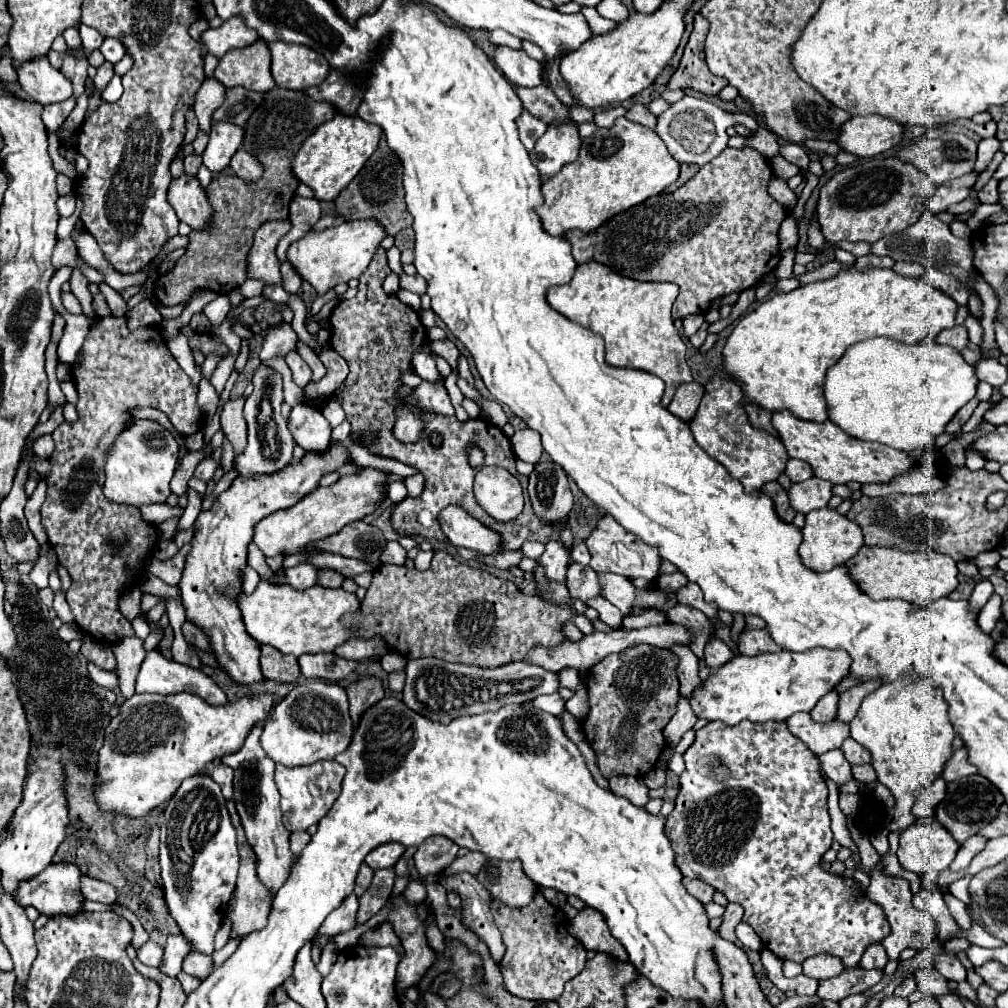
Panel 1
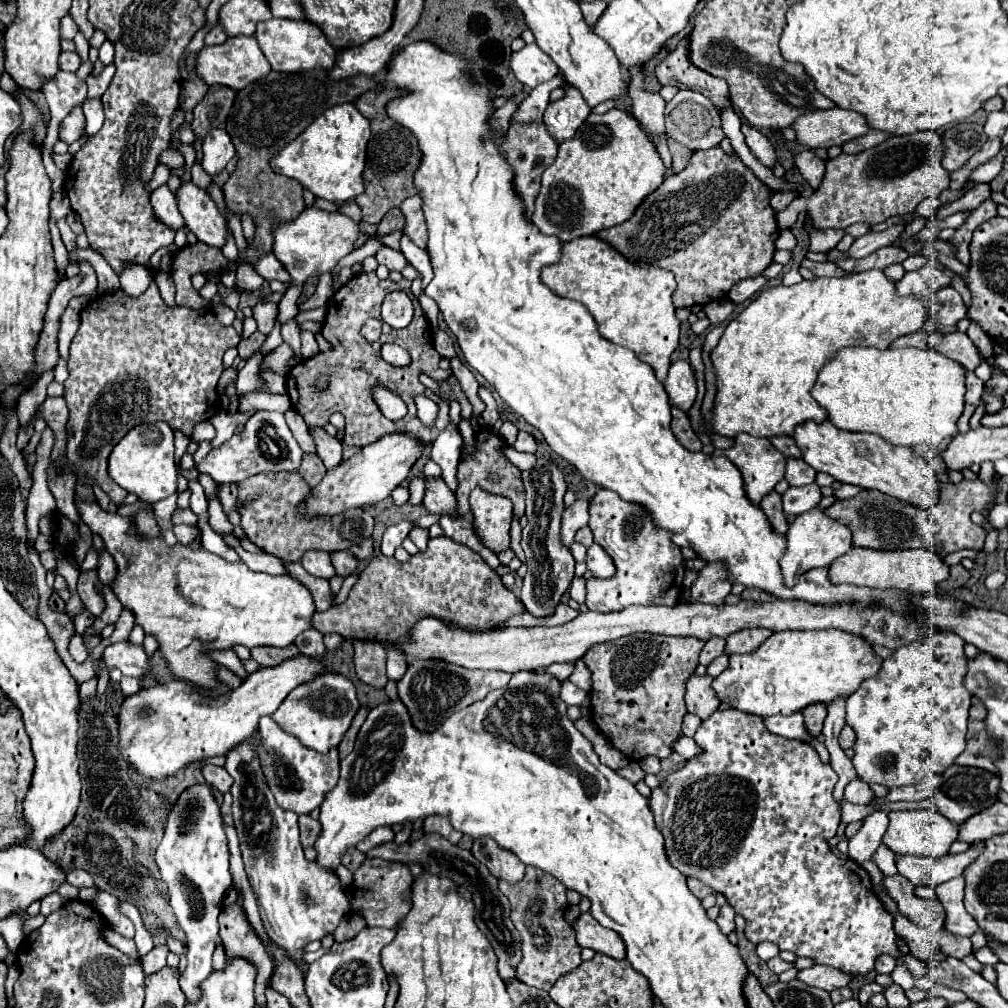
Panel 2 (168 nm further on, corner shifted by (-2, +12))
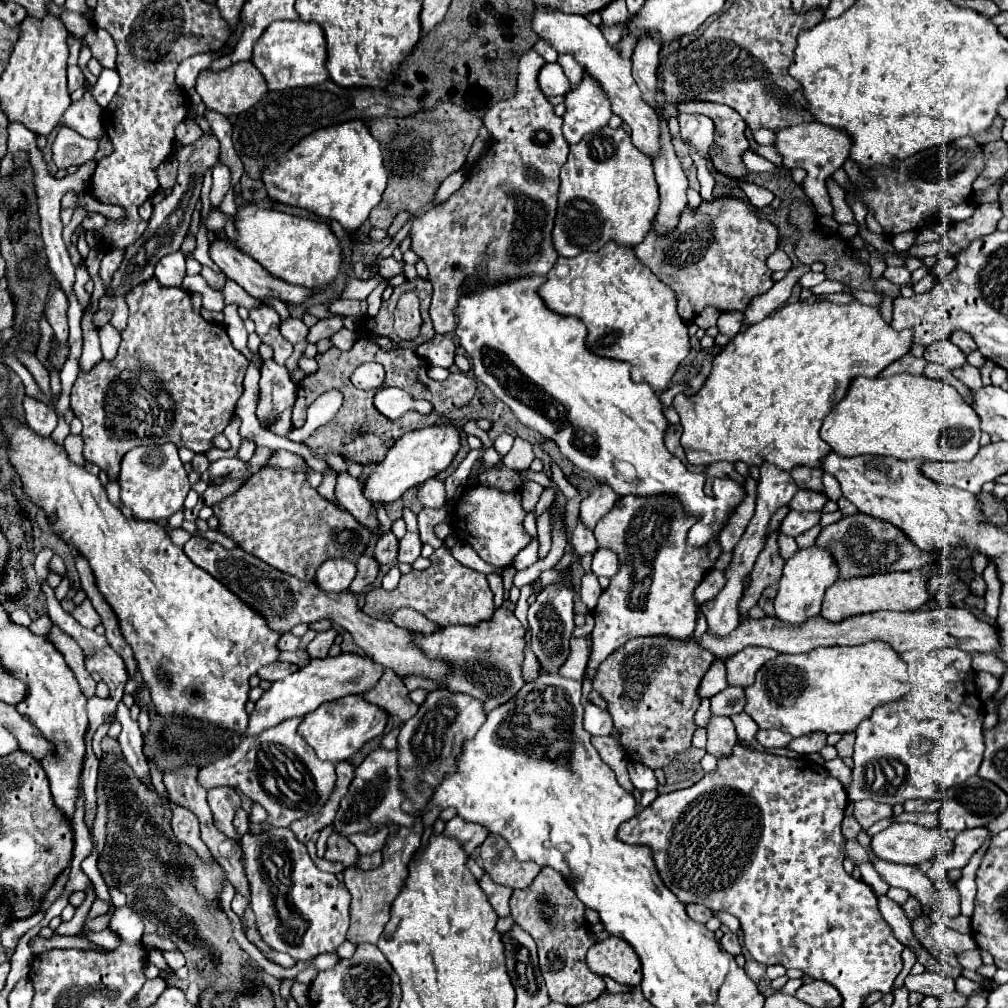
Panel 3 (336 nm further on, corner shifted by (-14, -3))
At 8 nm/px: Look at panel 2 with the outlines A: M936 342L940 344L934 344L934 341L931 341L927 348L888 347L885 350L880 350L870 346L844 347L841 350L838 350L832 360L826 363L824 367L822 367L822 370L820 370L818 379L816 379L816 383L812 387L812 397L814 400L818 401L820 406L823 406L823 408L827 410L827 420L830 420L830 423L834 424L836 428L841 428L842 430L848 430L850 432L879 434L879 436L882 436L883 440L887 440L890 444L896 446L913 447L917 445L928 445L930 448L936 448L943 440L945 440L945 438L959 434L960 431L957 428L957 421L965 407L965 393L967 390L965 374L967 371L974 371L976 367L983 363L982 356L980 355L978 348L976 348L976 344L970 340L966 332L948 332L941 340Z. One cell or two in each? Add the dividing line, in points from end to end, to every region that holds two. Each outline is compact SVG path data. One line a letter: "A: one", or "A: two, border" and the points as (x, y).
A: two, border (929, 347), (956, 359), (967, 370)

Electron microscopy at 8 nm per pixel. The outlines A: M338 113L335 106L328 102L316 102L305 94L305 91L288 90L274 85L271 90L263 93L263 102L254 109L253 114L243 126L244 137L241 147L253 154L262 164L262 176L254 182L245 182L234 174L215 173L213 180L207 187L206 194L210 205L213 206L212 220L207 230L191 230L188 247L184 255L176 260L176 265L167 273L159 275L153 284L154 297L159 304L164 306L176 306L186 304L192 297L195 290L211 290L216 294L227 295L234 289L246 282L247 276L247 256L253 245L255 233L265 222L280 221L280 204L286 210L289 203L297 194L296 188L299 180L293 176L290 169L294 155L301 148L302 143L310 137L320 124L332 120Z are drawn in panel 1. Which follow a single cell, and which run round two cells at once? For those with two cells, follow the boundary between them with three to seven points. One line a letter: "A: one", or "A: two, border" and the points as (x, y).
A: one

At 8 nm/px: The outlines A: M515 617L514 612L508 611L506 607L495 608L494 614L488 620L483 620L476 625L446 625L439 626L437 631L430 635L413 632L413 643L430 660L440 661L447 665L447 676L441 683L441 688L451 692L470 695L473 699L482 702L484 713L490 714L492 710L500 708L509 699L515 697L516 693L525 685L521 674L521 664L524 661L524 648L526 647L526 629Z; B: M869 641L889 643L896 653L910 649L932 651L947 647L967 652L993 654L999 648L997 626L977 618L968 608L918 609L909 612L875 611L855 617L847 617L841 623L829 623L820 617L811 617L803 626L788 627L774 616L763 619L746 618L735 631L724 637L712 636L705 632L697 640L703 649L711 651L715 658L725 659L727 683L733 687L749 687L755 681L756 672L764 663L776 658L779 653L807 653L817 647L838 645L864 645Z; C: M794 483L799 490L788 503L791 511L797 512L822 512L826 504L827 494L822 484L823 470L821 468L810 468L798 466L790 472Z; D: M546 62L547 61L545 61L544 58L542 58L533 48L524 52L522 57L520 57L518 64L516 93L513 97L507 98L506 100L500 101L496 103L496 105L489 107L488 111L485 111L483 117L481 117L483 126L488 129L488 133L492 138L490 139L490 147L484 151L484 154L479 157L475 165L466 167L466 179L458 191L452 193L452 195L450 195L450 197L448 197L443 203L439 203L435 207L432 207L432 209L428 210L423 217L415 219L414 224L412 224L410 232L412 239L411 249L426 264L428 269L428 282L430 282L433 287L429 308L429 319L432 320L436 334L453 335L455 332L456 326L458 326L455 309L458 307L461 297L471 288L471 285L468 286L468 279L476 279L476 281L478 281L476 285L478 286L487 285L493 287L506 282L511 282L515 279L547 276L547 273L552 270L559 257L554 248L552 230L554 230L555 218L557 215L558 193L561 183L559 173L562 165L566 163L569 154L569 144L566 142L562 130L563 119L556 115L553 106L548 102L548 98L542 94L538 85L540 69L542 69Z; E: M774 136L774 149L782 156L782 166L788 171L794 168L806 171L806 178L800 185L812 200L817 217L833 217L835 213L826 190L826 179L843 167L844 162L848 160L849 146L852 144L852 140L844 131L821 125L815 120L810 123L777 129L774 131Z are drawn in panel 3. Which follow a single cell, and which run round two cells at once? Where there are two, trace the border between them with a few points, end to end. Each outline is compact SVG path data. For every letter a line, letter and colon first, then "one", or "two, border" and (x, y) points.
A: one
B: two, border (778, 653), (767, 646), (751, 645), (738, 650), (726, 658)
C: two, border (799, 489), (816, 490), (826, 496)
D: one
E: one

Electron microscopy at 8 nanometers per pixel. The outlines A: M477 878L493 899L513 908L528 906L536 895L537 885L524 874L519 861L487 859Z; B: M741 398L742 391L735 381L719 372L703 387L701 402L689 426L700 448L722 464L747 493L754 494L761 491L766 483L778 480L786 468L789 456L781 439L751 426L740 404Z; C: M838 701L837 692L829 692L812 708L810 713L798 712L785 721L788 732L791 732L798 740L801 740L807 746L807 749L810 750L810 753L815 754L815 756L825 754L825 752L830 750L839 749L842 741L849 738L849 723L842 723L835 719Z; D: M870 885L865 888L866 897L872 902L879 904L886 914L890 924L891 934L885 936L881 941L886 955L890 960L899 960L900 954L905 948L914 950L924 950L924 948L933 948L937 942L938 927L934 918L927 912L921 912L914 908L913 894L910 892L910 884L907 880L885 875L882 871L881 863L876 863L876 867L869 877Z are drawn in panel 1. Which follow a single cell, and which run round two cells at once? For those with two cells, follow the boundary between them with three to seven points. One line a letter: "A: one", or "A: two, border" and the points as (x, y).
A: one
B: one
C: two, border (809, 713), (809, 716), (818, 723), (835, 719)
D: one

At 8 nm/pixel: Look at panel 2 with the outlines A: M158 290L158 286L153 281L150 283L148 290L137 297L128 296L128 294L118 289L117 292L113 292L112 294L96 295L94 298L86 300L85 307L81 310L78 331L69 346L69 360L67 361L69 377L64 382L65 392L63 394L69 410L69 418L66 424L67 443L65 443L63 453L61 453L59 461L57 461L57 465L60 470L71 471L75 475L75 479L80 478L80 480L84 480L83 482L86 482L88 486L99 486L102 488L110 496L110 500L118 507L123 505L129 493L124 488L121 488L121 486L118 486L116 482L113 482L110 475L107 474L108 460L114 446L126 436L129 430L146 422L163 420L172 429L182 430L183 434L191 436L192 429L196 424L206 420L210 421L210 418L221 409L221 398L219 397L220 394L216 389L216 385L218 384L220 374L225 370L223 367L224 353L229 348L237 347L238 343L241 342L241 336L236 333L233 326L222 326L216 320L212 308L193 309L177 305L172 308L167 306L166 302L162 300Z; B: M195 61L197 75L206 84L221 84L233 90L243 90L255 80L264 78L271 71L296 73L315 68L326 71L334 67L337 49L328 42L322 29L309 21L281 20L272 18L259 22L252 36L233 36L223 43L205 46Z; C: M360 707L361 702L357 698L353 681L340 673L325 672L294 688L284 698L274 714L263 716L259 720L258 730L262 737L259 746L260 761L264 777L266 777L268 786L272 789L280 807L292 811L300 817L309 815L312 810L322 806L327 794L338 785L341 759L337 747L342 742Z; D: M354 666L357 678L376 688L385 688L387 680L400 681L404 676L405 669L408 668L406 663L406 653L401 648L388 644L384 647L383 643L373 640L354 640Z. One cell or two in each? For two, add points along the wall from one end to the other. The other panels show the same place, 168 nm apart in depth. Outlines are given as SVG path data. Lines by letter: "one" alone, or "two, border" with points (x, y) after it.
A: one
B: two, border (254, 35), (263, 53), (272, 70)
C: two, border (271, 715), (279, 727), (306, 747), (320, 753), (326, 753), (336, 747)
D: two, border (385, 647), (386, 675), (389, 678)

